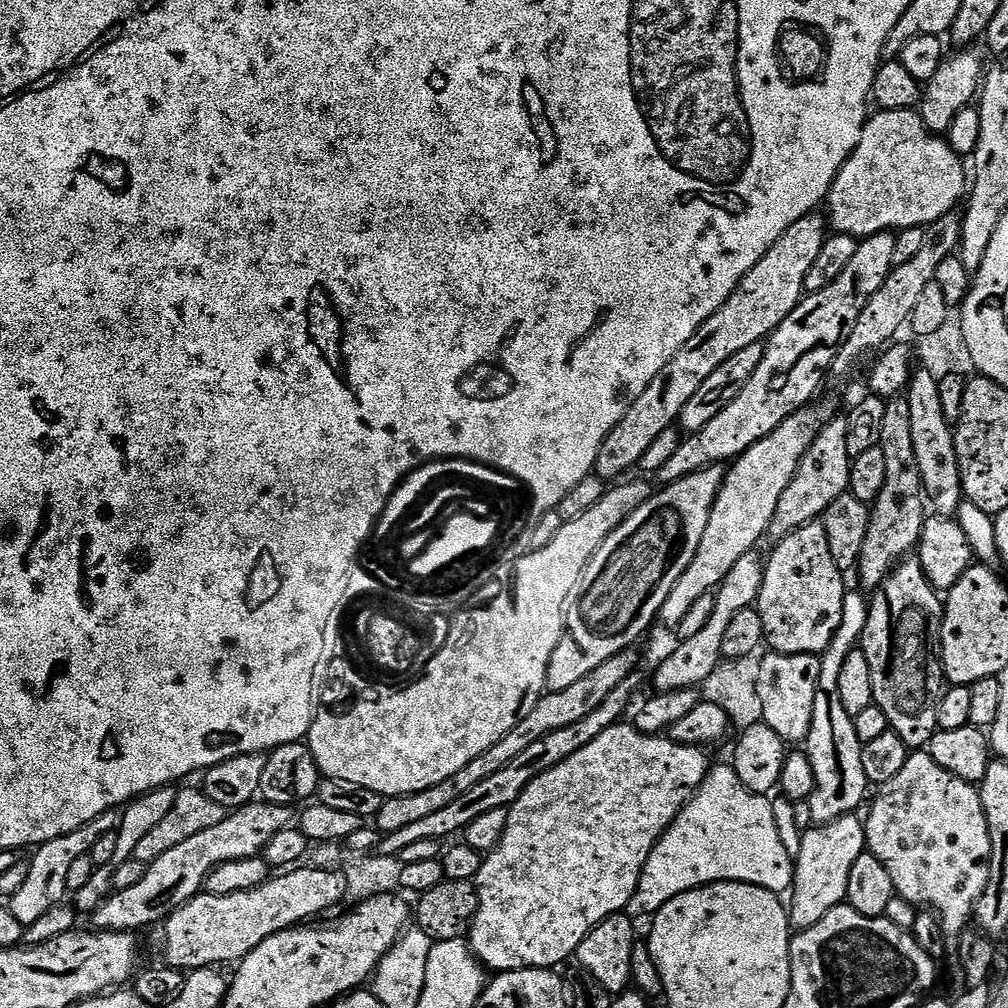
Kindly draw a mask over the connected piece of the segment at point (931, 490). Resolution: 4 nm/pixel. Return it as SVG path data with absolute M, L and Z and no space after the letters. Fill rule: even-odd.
M917 367L911 375L906 389L910 402L910 434L914 434L914 454L918 458L918 470L924 483L924 491L930 497L937 513L952 516L962 503L964 487L960 481L960 467L956 453L956 433L949 424L946 414L942 414L942 401L938 395L940 381L929 370Z

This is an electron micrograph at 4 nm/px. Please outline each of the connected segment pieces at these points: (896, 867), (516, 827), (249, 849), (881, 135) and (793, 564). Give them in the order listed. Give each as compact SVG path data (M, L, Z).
M916 750L908 755L902 770L890 781L879 785L877 792L880 793L864 820L867 851L886 866L893 893L899 899L914 906L927 906L940 919L945 933L963 933L973 919L976 903L990 874L990 834L979 787L962 778L954 778L950 770L942 770L926 750Z
M621 722L615 724L610 730L598 734L590 746L582 746L578 754L570 754L566 762L554 766L554 770L546 770L522 794L508 809L506 818L506 830L498 842L498 846L487 853L480 861L480 869L475 878L476 893L478 894L478 910L472 919L472 927L466 933L466 939L472 945L472 952L485 969L493 973L513 972L519 968L551 968L563 960L572 960L576 955L578 946L590 934L592 928L597 928L607 916L615 916L627 909L630 898L638 886L638 878L659 842L664 831L671 826L674 818L690 802L690 798L700 789L702 782L708 776L710 761L703 747L695 748L689 744L680 744L663 735L647 736L633 728L631 723Z
M253 802L244 808L229 811L228 817L202 834L174 846L174 850L162 854L152 864L147 865L145 874L134 886L126 890L115 890L106 902L91 913L91 927L97 932L139 933L139 928L159 925L168 919L171 912L177 912L186 902L201 895L209 874L226 862L238 862L246 858L257 858L263 853L270 838L278 830L289 827L294 820L293 809L286 804L265 804Z
M911 108L877 111L865 123L858 146L852 151L848 161L840 167L840 172L828 191L826 219L831 231L842 236L863 238L879 232L906 228L927 229L928 225L949 215L955 209L952 207L965 199L970 176L969 173L964 173L964 164L961 156L948 145L947 139L931 132L926 122L922 122L919 111Z
M823 523L804 524L784 536L775 545L772 557L767 557L764 565L764 577L760 593L754 605L762 618L762 630L767 647L774 652L786 654L822 654L830 646L834 634L842 620L842 602L846 591L845 573L834 566L834 558L830 554L830 542L826 542L826 530Z

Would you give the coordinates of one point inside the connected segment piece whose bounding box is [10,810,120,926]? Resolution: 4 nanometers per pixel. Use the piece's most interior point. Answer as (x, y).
(45, 887)

